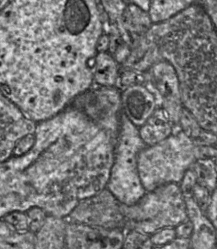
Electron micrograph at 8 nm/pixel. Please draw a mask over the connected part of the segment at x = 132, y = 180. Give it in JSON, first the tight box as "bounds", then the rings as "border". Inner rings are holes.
{"bounds":[106,111,147,205],"border":[[[121,111],[115,160],[106,188],[126,205],[136,204],[147,192],[137,167],[137,155],[146,146],[140,137],[139,128]]]}

